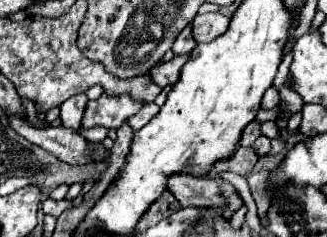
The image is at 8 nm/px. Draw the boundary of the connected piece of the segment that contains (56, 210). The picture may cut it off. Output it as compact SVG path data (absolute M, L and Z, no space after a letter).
M47 199L45 203L43 203L43 213L45 215L53 215L53 217L59 217L65 209L69 209L73 203L71 201L67 201L67 199L63 199L63 201L55 201L55 199Z

